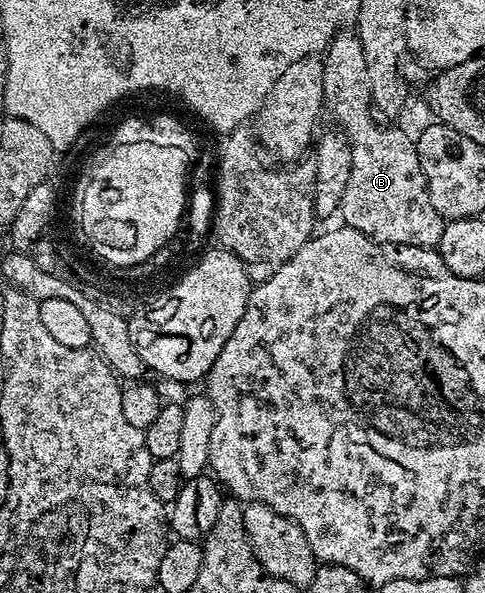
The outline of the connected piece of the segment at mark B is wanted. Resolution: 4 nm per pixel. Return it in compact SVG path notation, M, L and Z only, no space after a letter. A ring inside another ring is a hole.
M345 29L334 35L323 52L323 97L324 110L338 123L334 124L345 134L351 149L351 173L347 177L347 190L343 192L343 201L339 208L340 222L371 237L377 243L437 248L439 237L443 237L446 220L442 219L439 213L435 213L435 205L431 205L414 136L408 135L401 127L384 127L377 123L379 119L372 101L363 45L352 30Z

